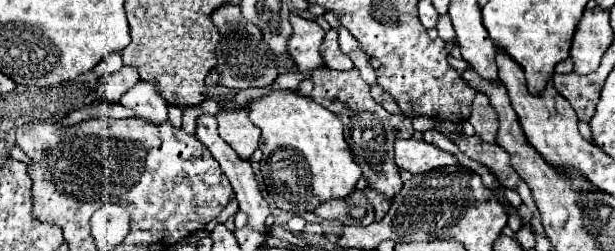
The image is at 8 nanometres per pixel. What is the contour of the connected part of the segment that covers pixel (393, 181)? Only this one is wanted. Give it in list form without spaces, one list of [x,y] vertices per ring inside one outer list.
[[[321,67],[313,71],[311,81],[315,85],[313,101],[333,111],[341,119],[349,149],[357,165],[363,167],[363,177],[369,181],[369,187],[385,193],[387,197],[397,195],[403,187],[403,181],[399,177],[399,167],[393,161],[393,143],[399,137],[403,139],[413,137],[415,129],[411,127],[411,119],[403,115],[391,115],[379,103],[375,103],[375,99],[371,97],[367,85],[363,85],[363,79],[359,77],[359,71],[355,67],[343,73]]]

